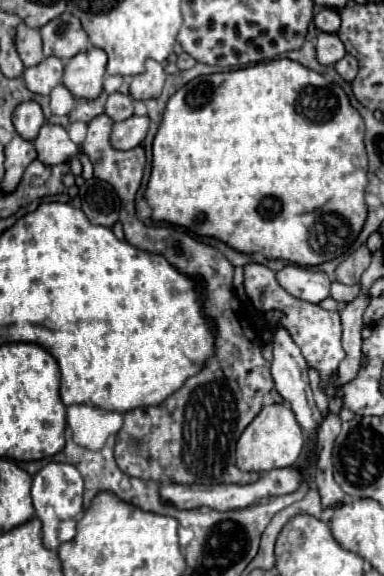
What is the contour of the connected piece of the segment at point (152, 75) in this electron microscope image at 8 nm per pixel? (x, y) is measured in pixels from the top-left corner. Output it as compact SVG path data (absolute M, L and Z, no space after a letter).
M148 59L148 61L146 61L146 71L132 77L130 93L132 93L132 97L138 99L138 101L156 99L156 97L160 97L160 93L162 93L164 79L166 79L164 67L162 67L158 61Z

